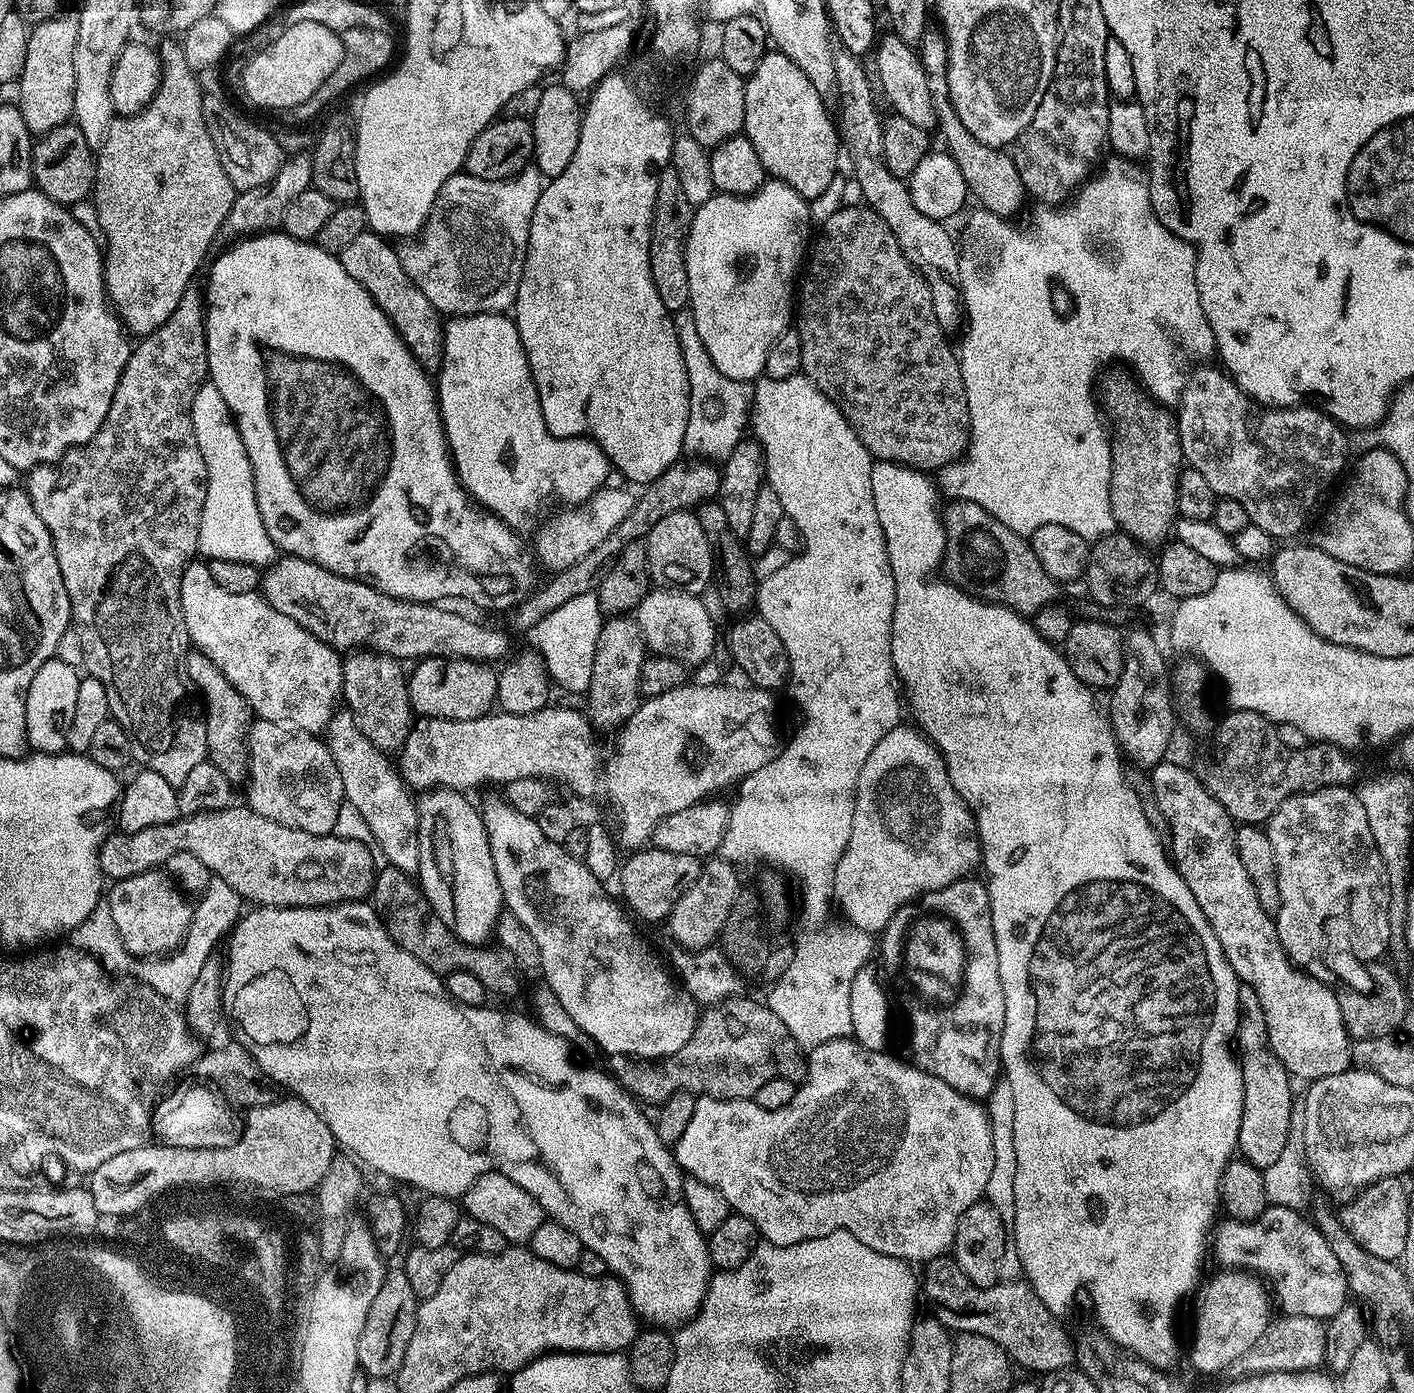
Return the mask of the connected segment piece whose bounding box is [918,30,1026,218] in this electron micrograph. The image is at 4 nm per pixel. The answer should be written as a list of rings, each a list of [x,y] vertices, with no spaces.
[[[929,30],[918,48],[920,61],[926,70],[926,78],[930,82],[930,98],[934,102],[938,130],[944,134],[943,147],[949,156],[958,162],[958,170],[962,170],[962,178],[966,182],[973,201],[977,200],[996,218],[1012,218],[1026,201],[1026,193],[1022,178],[1018,178],[1018,166],[1005,149],[986,146],[986,142],[978,142],[966,126],[962,126],[962,118],[954,110],[952,101],[948,99],[948,42],[939,31]]]

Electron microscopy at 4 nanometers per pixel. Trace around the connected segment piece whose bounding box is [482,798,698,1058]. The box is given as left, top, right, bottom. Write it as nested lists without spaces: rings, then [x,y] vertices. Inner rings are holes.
[[[500,798],[500,800],[486,801],[485,804],[482,804],[482,815],[488,841],[490,842],[490,854],[494,858],[494,870],[498,874],[498,886],[502,886],[507,911],[512,912],[518,918],[518,922],[522,922],[522,926],[526,926],[526,930],[530,930],[530,935],[533,936],[534,942],[538,942],[539,971],[544,972],[544,976],[542,976],[543,983],[548,984],[550,989],[554,990],[559,1001],[562,1002],[563,1009],[570,1014],[581,1032],[585,1032],[594,1040],[597,1049],[601,1053],[603,1051],[613,1052],[616,1056],[624,1056],[627,1052],[633,1052],[634,1055],[640,1056],[636,1058],[663,1058],[682,1050],[682,1046],[686,1046],[686,1042],[690,1042],[690,1034],[694,1034],[696,1029],[698,1004],[692,999],[691,994],[677,983],[673,973],[668,968],[669,973],[664,969],[663,962],[652,953],[651,946],[636,933],[635,926],[637,927],[637,925],[630,919],[629,913],[619,903],[616,905],[608,897],[608,892],[604,889],[607,887],[602,881],[594,878],[594,874],[590,874],[590,870],[586,867],[581,857],[569,854],[562,844],[550,842],[546,838],[546,834],[542,834],[539,819],[526,814],[518,814],[518,810],[514,810],[514,806],[510,806],[507,799]]]

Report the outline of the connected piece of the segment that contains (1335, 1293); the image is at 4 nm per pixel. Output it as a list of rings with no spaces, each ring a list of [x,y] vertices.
[[[1269,1206],[1256,1220],[1228,1220],[1224,1225],[1221,1223],[1214,1232],[1214,1256],[1216,1252],[1217,1258],[1224,1263],[1221,1265],[1228,1268],[1248,1269],[1266,1278],[1283,1315],[1310,1315],[1327,1322],[1345,1311],[1344,1303],[1350,1300],[1348,1279],[1342,1270],[1342,1262],[1338,1262],[1326,1238],[1322,1238],[1322,1234],[1307,1215],[1299,1216],[1300,1214],[1294,1208]]]

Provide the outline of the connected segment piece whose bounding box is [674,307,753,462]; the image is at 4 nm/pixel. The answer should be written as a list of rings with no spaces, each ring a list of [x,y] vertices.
[[[691,307],[675,312],[674,319],[682,358],[686,362],[686,398],[690,402],[684,452],[700,462],[723,462],[730,458],[730,454],[734,454],[734,446],[745,439],[750,424],[753,385],[747,380],[722,374],[722,370],[714,366],[706,346],[702,346],[702,337],[698,334],[698,325],[694,322]]]

